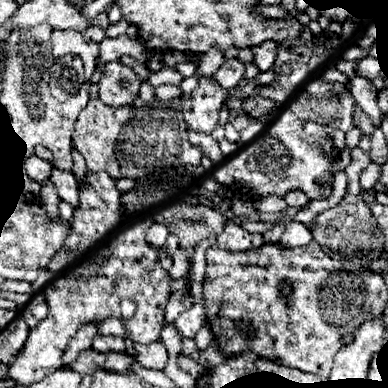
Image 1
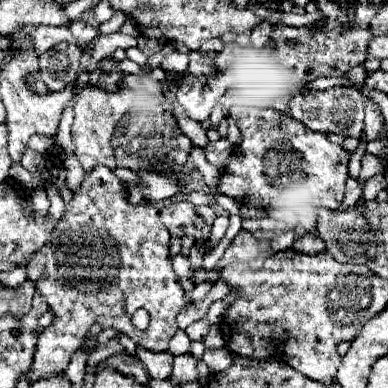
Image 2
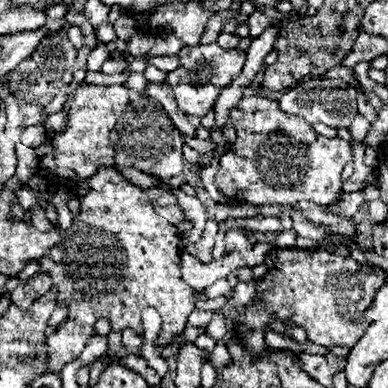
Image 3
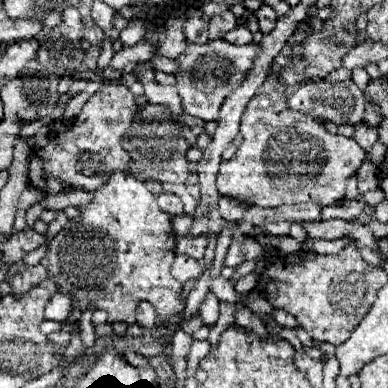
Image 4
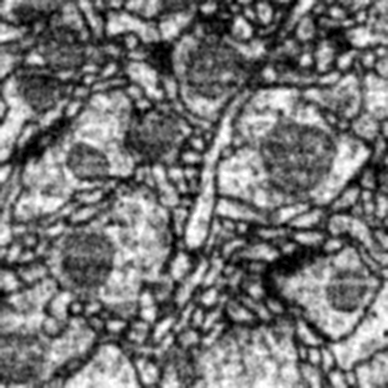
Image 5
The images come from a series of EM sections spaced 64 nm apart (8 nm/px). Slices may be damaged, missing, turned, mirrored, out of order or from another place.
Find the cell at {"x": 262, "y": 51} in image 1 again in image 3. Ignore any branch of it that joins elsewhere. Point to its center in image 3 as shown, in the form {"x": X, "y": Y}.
{"x": 259, "y": 22}

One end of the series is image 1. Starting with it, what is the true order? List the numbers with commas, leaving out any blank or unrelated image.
1, 2, 3, 4, 5

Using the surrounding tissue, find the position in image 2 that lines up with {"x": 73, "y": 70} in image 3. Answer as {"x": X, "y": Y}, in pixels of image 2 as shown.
{"x": 80, "y": 73}

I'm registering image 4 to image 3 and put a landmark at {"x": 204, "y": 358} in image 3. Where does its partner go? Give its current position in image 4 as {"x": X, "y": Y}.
{"x": 197, "y": 355}

